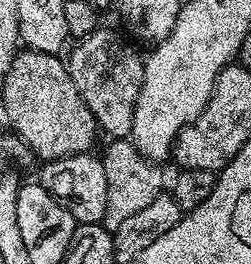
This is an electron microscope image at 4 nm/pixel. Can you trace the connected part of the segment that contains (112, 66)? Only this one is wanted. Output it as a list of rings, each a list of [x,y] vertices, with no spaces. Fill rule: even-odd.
[[[99,27],[95,33],[77,42],[73,46],[75,49],[69,50],[71,53],[70,57],[68,56],[68,68],[72,75],[72,83],[76,83],[76,91],[80,91],[88,111],[92,111],[99,130],[105,136],[107,133],[107,138],[110,139],[129,138],[132,131],[132,119],[136,115],[136,99],[140,99],[140,87],[144,83],[143,54],[138,54],[132,47],[134,45],[129,40],[126,41],[122,41],[120,34],[113,33],[106,27]]]

